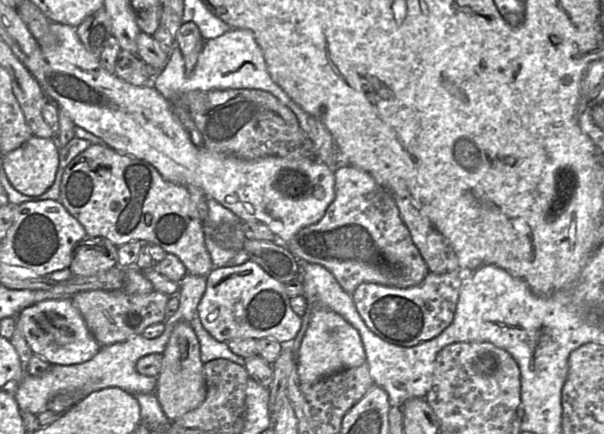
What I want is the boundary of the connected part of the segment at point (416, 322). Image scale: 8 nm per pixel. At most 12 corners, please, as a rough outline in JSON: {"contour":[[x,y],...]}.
{"contour":[[462,272],[417,286],[365,282],[351,296],[388,343],[412,347],[452,323]]}

